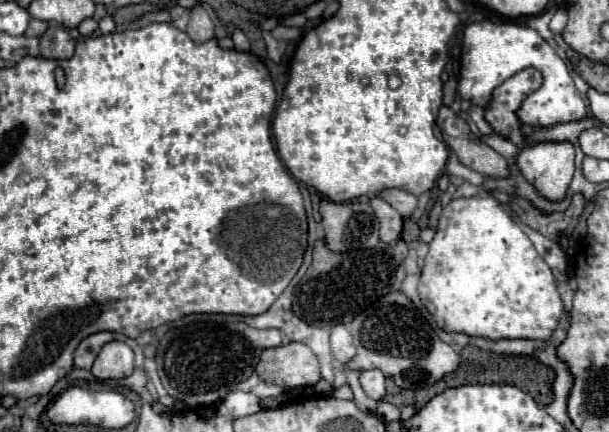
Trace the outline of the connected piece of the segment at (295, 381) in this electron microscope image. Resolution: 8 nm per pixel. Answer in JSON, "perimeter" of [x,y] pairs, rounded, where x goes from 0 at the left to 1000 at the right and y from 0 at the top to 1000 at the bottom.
{"perimeter":[[[493,792],[433,810],[420,847],[420,866],[437,889],[463,898],[516,894],[525,880],[525,847],[516,815]]]}

